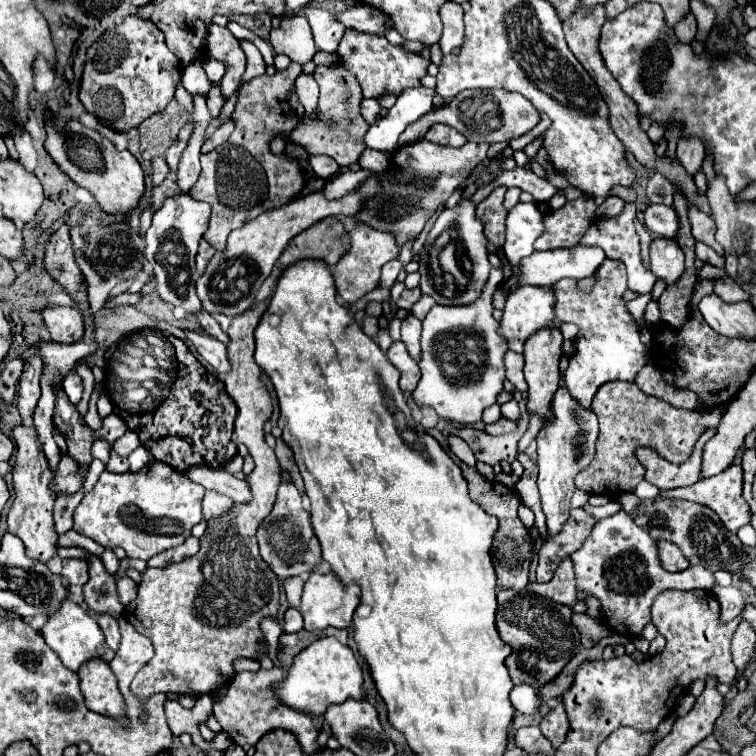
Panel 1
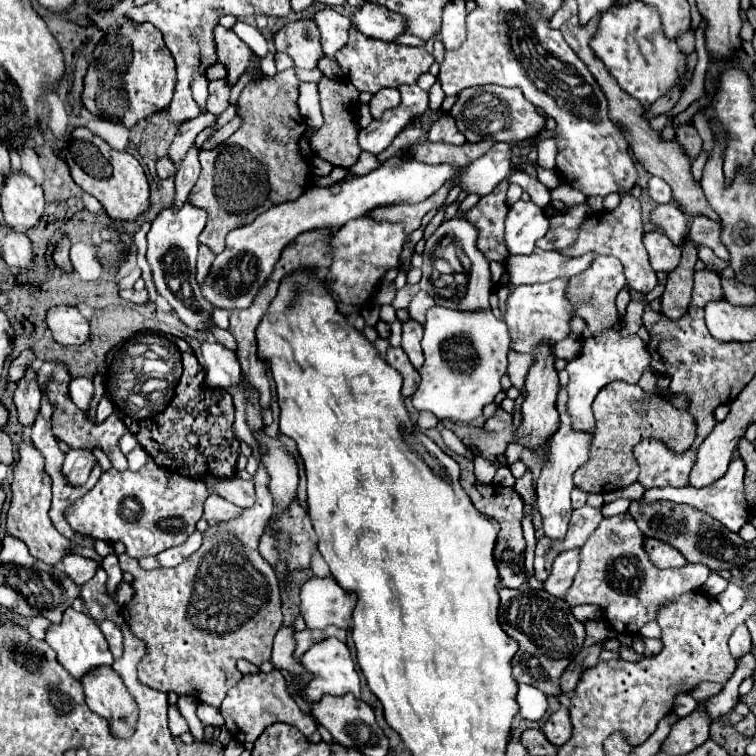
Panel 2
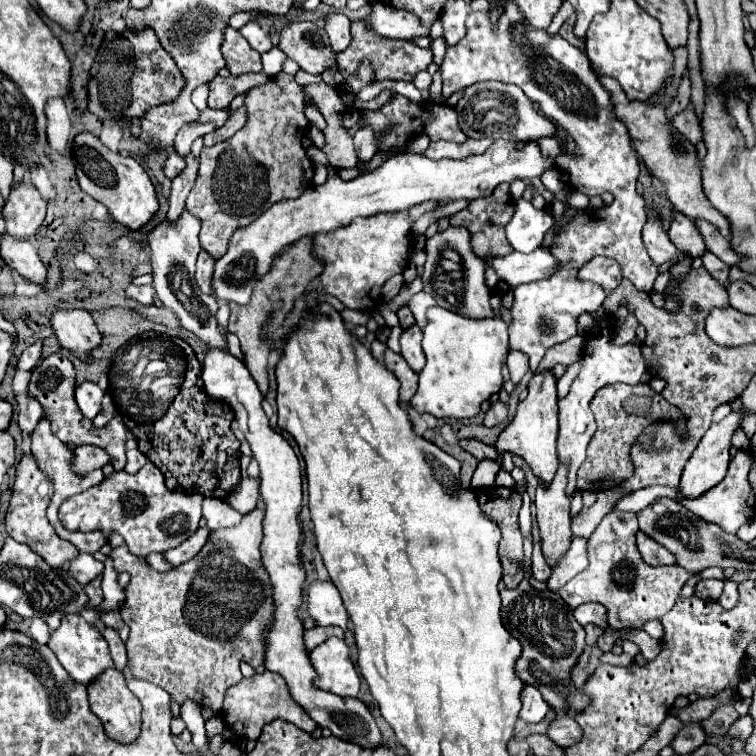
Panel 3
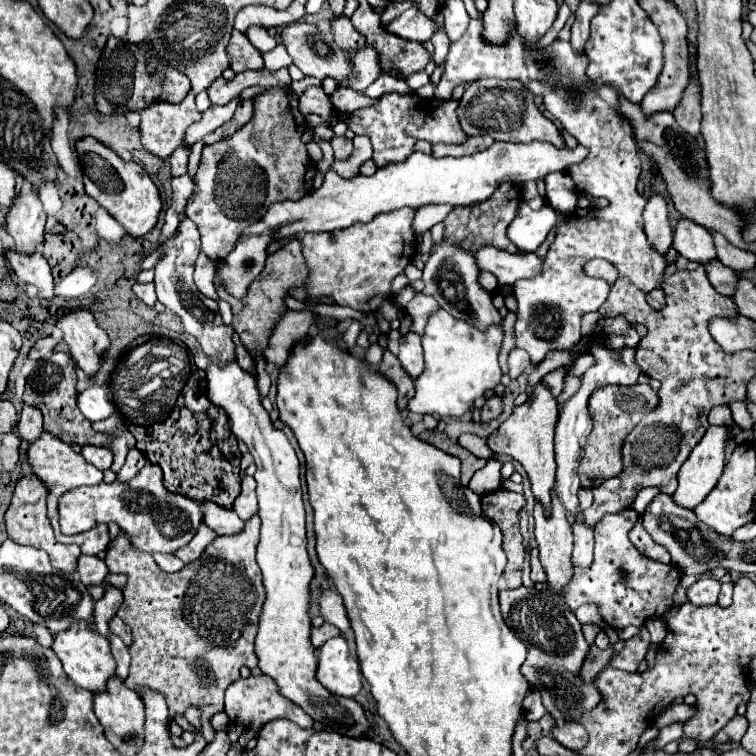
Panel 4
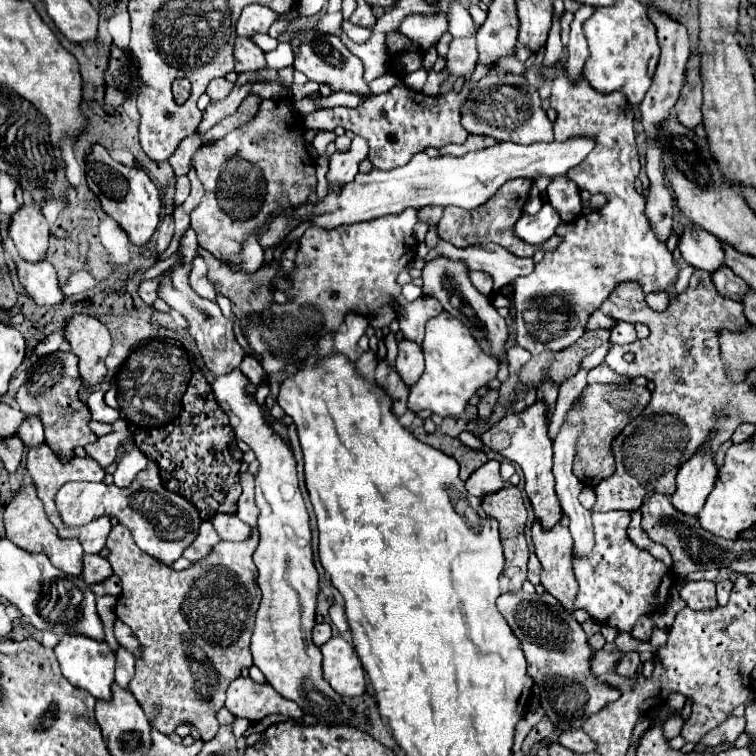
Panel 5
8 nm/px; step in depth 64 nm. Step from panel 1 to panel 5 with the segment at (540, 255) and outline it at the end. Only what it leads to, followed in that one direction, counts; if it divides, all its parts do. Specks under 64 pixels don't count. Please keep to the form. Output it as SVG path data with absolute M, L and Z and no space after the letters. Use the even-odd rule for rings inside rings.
M440 240L436 248L428 252L425 261L436 256L448 256L452 260L462 260L470 270L484 270L494 278L494 288L502 288L514 282L518 276L526 276L536 266L532 258L518 258L498 244L478 244L472 248L454 248L452 244Z

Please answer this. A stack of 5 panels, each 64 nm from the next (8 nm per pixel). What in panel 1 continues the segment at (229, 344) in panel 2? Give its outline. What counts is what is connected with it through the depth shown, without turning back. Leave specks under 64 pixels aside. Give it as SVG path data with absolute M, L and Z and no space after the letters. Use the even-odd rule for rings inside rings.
M202 312L200 316L196 316L196 320L198 320L198 324L210 334L210 336L214 336L214 338L218 338L220 342L228 342L228 336L226 336L226 332L222 332L222 328L218 326L218 322L208 314L208 312Z

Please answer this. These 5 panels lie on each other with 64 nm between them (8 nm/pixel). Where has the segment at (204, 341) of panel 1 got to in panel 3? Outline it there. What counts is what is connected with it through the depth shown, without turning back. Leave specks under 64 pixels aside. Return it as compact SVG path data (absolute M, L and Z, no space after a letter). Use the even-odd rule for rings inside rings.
M210 348L204 358L204 370L202 380L206 392L214 400L224 400L232 406L234 418L250 442L250 448L260 464L260 494L266 504L266 516L264 516L264 540L260 544L262 550L262 564L266 566L270 574L270 582L274 588L274 626L266 632L266 660L264 666L270 672L278 672L284 676L288 690L292 698L308 712L308 716L322 728L330 728L330 732L350 744L356 744L360 748L380 748L382 746L382 734L364 702L358 698L342 698L324 690L318 690L312 686L314 680L314 668L308 660L308 652L304 646L304 628L298 620L298 606L302 602L302 582L306 578L304 568L300 564L298 554L298 540L300 540L300 526L298 526L298 514L300 514L300 500L302 500L302 478L300 478L300 462L292 450L292 446L268 426L268 418L262 410L262 394L252 380L248 368L234 358L228 352L220 352L220 348Z

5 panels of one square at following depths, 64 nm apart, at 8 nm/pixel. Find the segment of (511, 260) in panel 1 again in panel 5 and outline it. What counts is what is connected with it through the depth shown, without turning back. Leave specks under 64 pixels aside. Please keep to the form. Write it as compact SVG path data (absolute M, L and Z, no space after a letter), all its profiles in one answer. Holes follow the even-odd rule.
M544 202L542 210L538 214L522 214L520 220L514 224L514 234L530 244L530 246L538 246L542 242L546 242L550 236L554 236L554 230L556 226L560 224L560 216L558 212L548 204Z

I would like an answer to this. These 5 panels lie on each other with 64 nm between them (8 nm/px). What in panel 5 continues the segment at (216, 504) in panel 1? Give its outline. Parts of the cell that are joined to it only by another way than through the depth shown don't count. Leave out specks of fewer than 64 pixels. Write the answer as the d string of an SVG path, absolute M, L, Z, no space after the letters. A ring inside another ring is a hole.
M216 514L210 520L222 540L244 540L250 536L250 526L238 520L236 514Z

